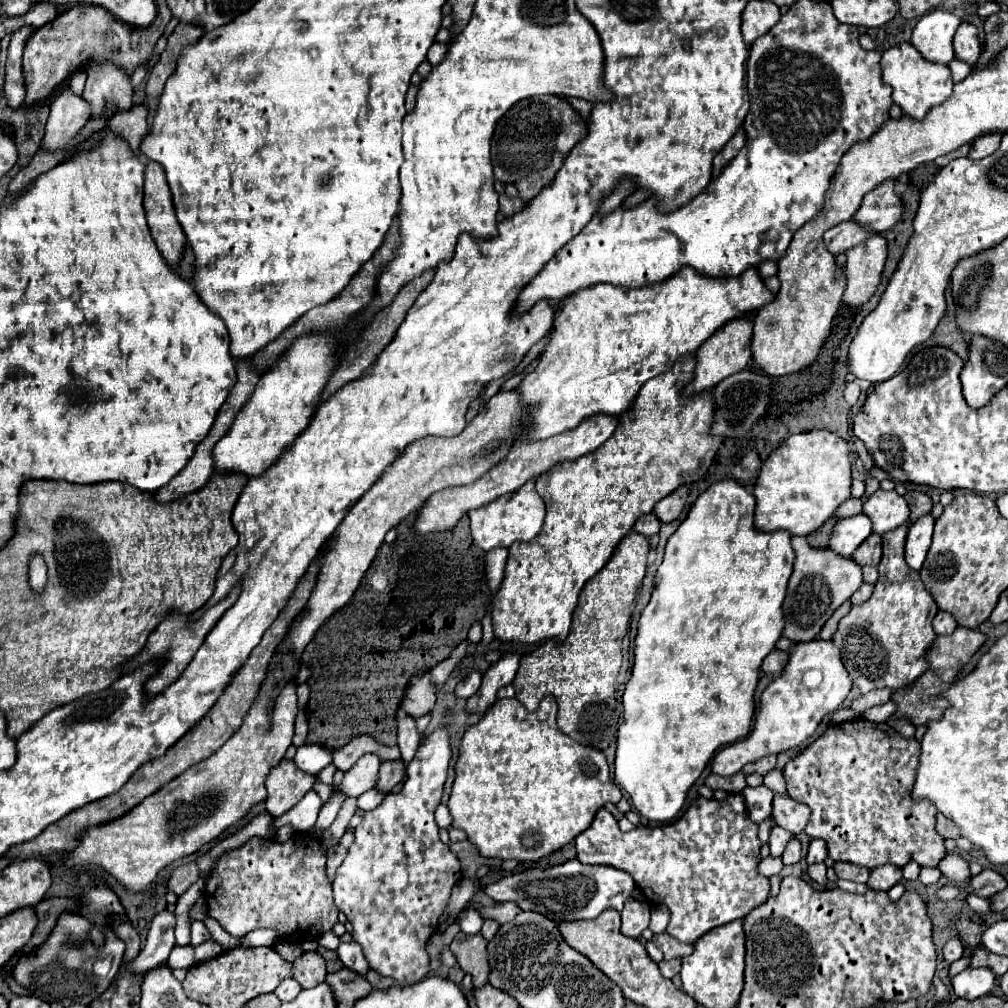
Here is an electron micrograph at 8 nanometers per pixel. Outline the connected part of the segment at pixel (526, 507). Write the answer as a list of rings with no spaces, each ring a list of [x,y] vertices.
[[[529,480],[519,490],[505,494],[477,510],[469,510],[467,514],[471,520],[473,540],[479,548],[483,548],[483,550],[493,550],[499,546],[509,548],[513,542],[517,542],[517,540],[529,542],[541,532],[541,526],[545,520],[545,504],[543,504],[543,498],[535,492],[535,480]]]

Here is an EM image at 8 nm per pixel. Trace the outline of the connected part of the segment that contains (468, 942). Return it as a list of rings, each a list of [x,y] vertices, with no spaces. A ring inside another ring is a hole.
[[[459,932],[451,942],[451,952],[455,954],[463,972],[473,976],[473,986],[481,988],[489,978],[489,962],[487,962],[487,940],[481,934],[463,934]]]

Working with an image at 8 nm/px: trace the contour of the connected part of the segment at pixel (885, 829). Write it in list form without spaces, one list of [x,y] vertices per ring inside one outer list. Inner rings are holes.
[[[859,718],[829,726],[813,744],[791,758],[783,770],[787,780],[787,794],[811,808],[811,818],[805,826],[805,832],[811,838],[825,840],[829,856],[835,862],[853,862],[873,870],[883,864],[903,868],[913,858],[921,866],[937,866],[947,854],[943,838],[935,830],[937,808],[929,800],[915,802],[911,798],[919,752],[919,742],[915,738],[899,736],[885,722]]]

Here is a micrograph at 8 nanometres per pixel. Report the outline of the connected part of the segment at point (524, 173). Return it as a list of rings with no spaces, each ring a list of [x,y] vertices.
[[[545,94],[517,102],[495,126],[491,140],[491,164],[495,178],[503,184],[513,184],[519,192],[541,192],[559,172],[563,160],[581,138],[587,136],[587,124],[559,96]]]

